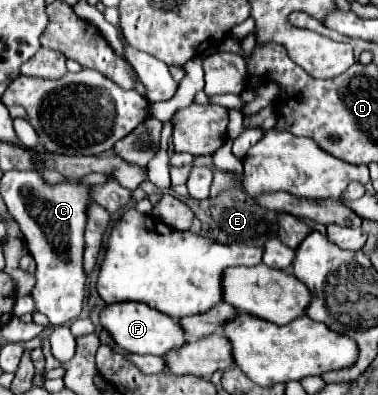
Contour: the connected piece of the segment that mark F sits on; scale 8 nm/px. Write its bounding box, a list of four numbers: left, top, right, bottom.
[99,302,185,356]

